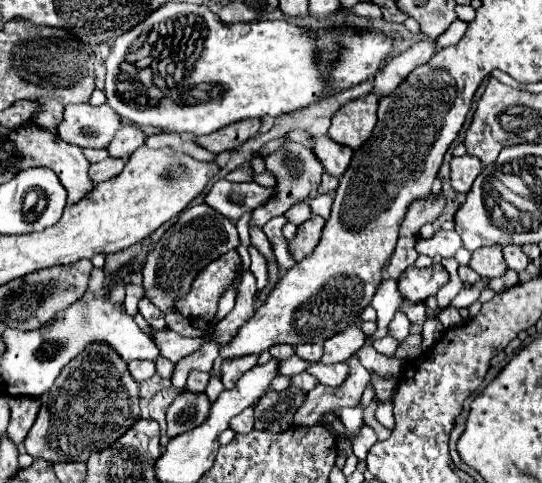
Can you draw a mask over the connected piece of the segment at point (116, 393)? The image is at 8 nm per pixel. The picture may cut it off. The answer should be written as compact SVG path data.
M91 344L61 370L53 388L41 396L43 404L25 438L25 450L51 464L87 462L93 452L109 448L141 418L139 398L139 382L129 374L127 362L109 344Z

